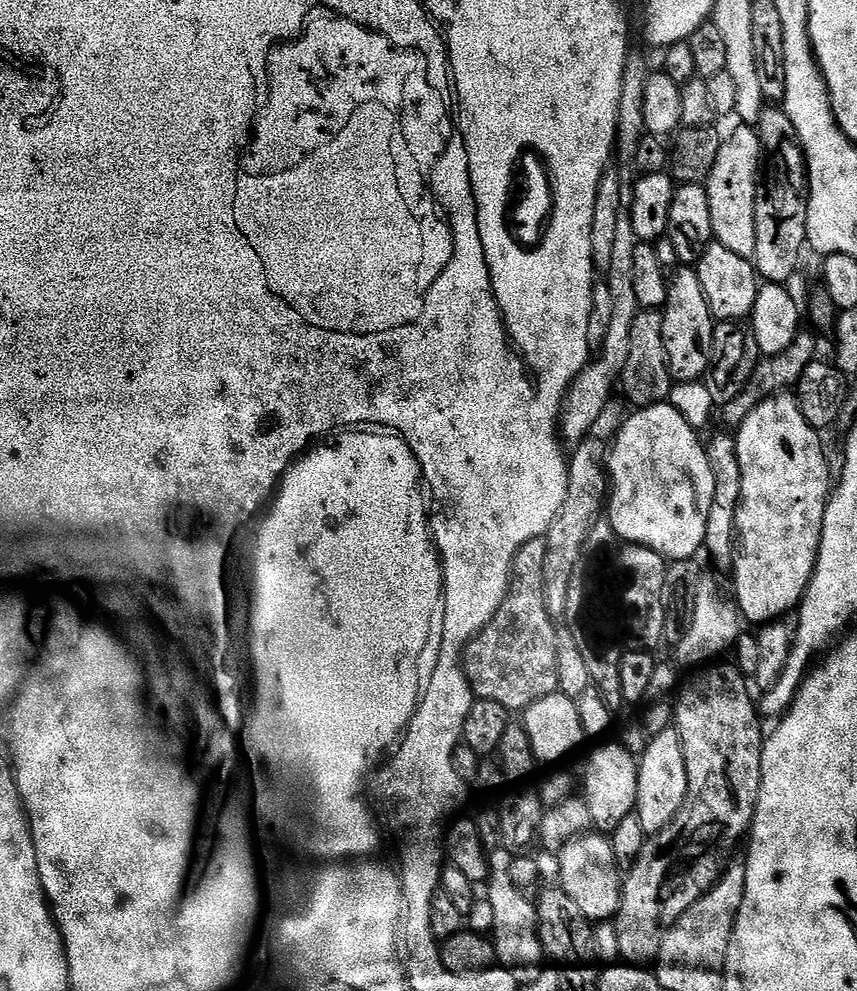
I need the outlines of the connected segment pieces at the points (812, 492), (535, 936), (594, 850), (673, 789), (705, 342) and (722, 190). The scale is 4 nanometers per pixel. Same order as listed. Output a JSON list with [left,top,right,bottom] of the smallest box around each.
[[734,395,834,626],[486,870,546,974],[559,832,624,924],[634,726,687,837],[662,266,717,381],[706,126,760,260]]

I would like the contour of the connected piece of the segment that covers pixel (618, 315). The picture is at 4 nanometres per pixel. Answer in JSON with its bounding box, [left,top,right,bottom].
[562,182,642,446]

